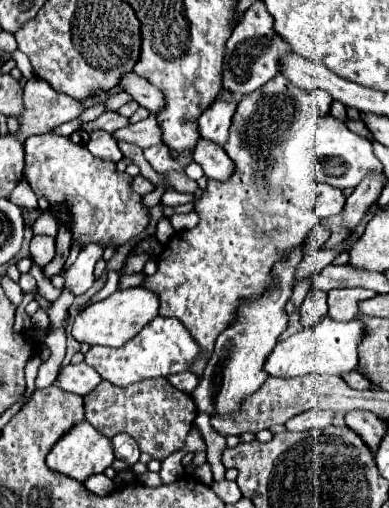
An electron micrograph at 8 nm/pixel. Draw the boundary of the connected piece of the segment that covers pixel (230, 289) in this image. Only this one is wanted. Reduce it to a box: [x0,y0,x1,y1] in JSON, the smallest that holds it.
[142,73,332,375]

